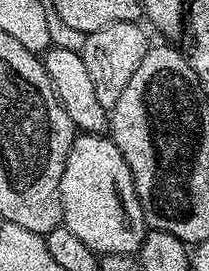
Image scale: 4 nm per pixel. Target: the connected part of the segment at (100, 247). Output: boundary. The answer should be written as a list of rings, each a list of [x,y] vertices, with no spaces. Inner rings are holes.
[[[76,133],[69,156],[65,160],[65,172],[61,172],[61,208],[63,209],[62,225],[69,228],[69,232],[89,244],[96,254],[122,254],[138,255],[143,237],[149,229],[141,200],[137,196],[137,188],[133,184],[133,176],[129,172],[129,164],[125,164],[125,156],[117,148],[117,144],[110,136],[101,134]]]

